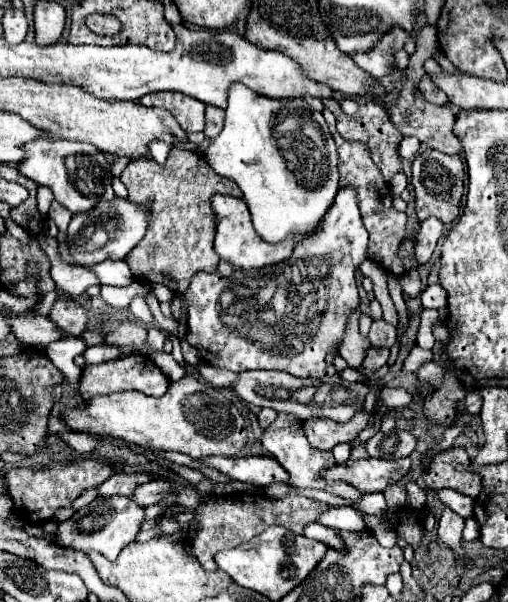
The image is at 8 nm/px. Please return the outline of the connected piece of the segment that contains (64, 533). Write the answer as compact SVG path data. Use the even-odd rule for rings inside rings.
M98 497L84 509L80 509L72 519L60 523L58 535L50 541L62 545L62 547L72 547L78 551L98 551L106 559L114 561L118 553L136 539L140 525L144 523L146 511L140 505L134 505L130 497Z

